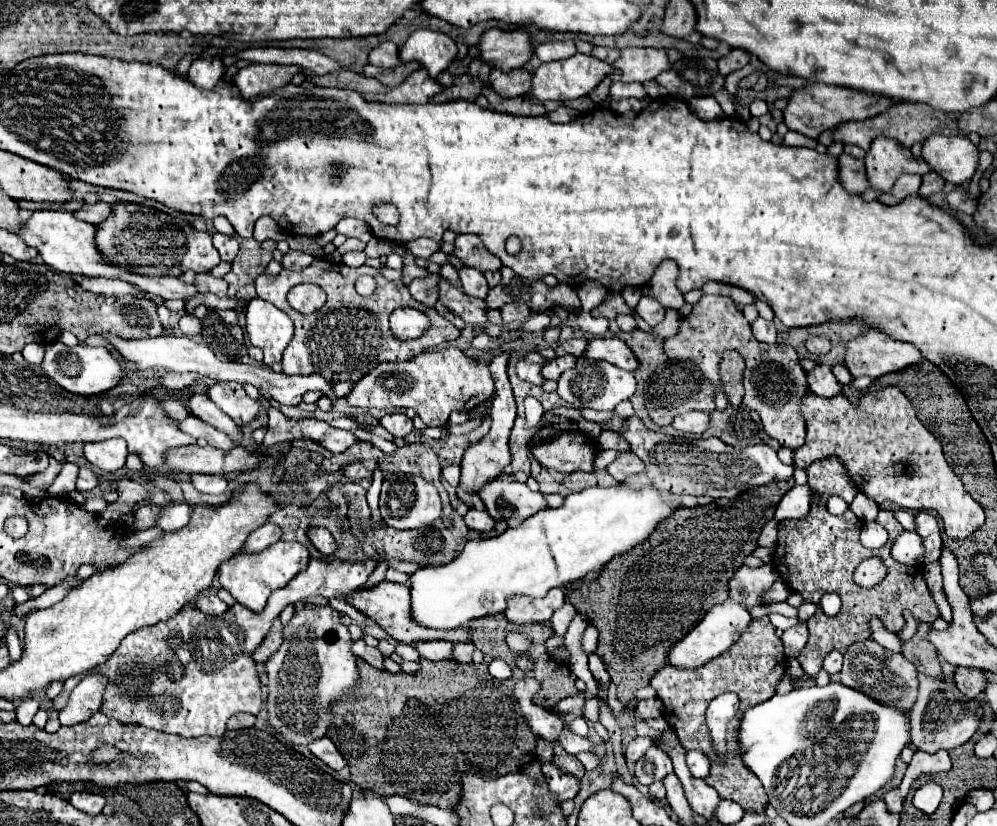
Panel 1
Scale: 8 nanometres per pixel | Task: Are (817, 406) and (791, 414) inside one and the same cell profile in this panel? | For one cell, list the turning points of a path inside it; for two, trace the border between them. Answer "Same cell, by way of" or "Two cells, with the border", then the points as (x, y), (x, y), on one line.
Two cells, with the border (794, 450), (800, 449), (805, 444), (806, 441), (806, 421), (803, 417), (801, 409), (806, 394), (809, 394), (811, 391)

